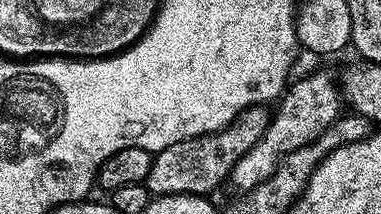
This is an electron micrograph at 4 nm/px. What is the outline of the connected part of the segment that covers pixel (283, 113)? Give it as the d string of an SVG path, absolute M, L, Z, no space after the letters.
M315 71L304 79L297 79L284 90L278 100L279 108L274 108L261 141L257 141L257 145L253 145L253 149L249 149L249 153L245 153L245 157L233 165L229 183L236 187L236 192L249 192L261 181L268 179L286 155L312 143L325 129L329 129L329 125L333 125L333 121L344 110L345 104L336 76L334 79L327 71Z

